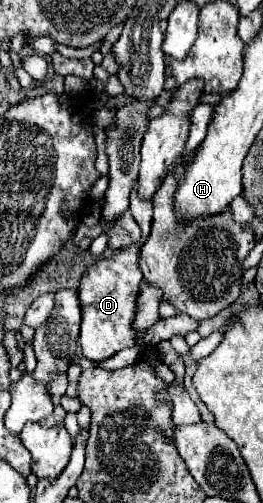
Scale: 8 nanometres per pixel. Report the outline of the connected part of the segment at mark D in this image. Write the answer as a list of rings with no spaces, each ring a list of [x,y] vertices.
[[[136,185],[132,187],[132,197],[130,197],[130,211],[136,219],[136,223],[142,229],[142,237],[136,245],[124,247],[118,253],[112,253],[110,257],[96,259],[94,265],[90,265],[80,279],[78,287],[78,297],[82,305],[82,323],[80,323],[80,347],[86,359],[98,363],[106,357],[112,357],[114,353],[134,347],[134,337],[142,335],[136,333],[130,325],[136,317],[136,297],[140,293],[140,283],[142,283],[142,273],[138,269],[138,253],[144,241],[150,235],[150,225],[152,225],[152,201],[140,201],[140,195],[136,193]]]

